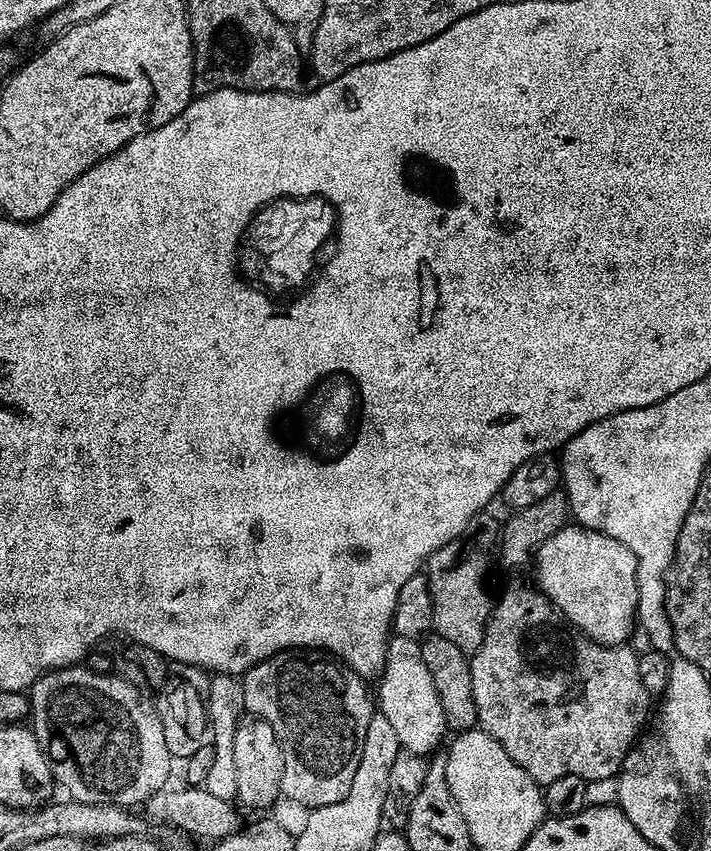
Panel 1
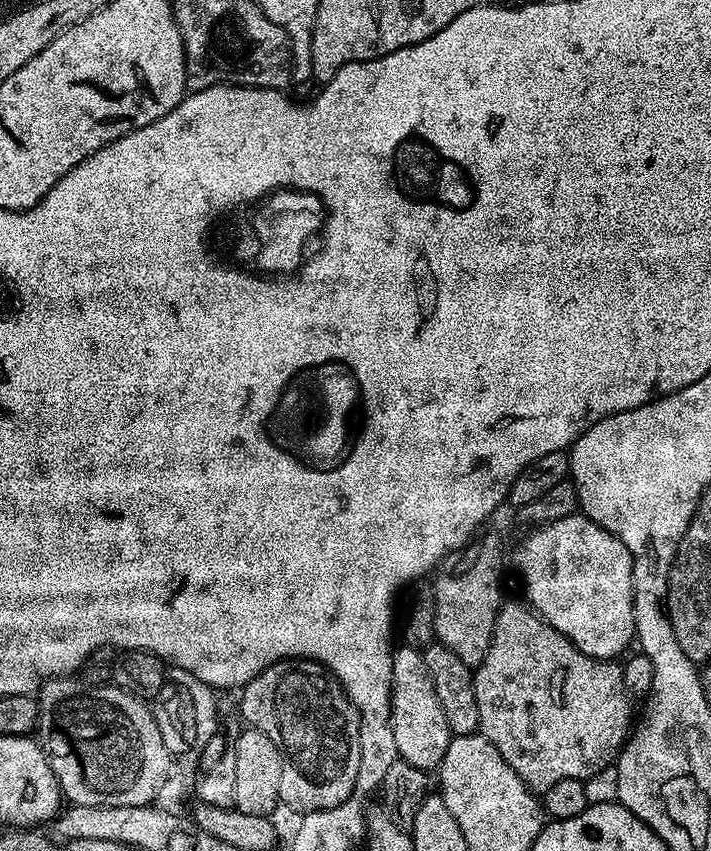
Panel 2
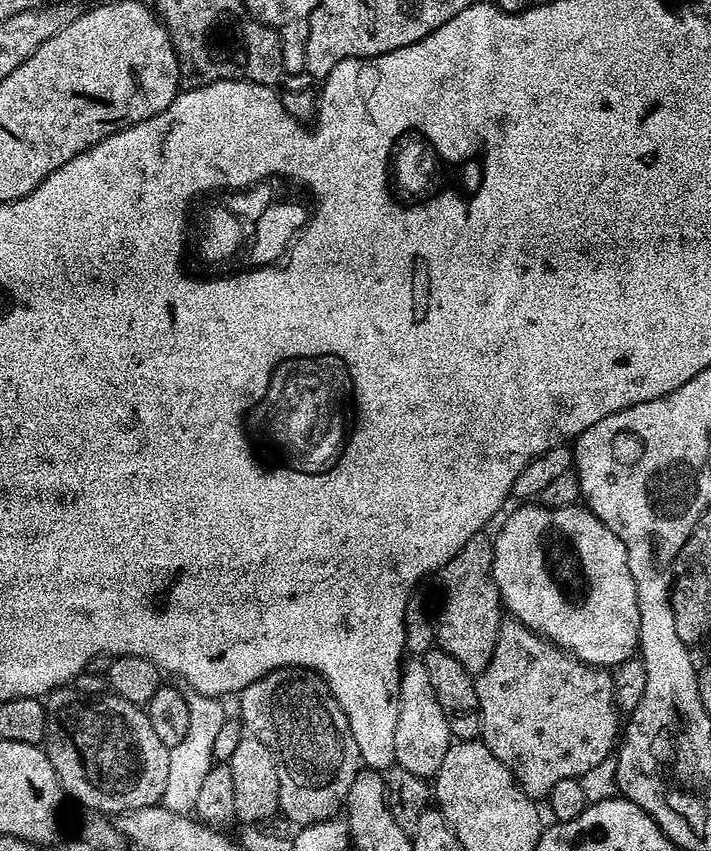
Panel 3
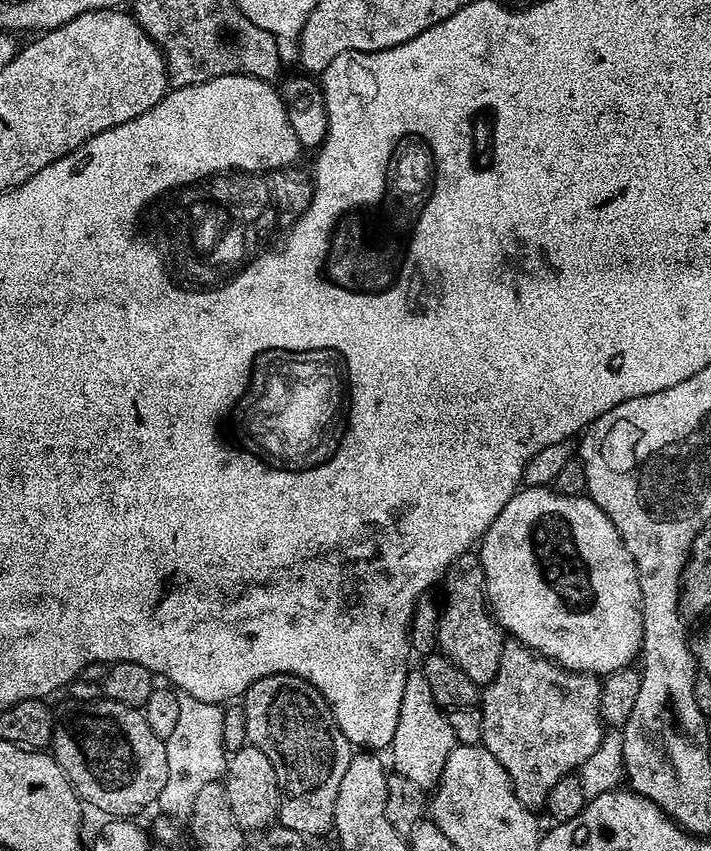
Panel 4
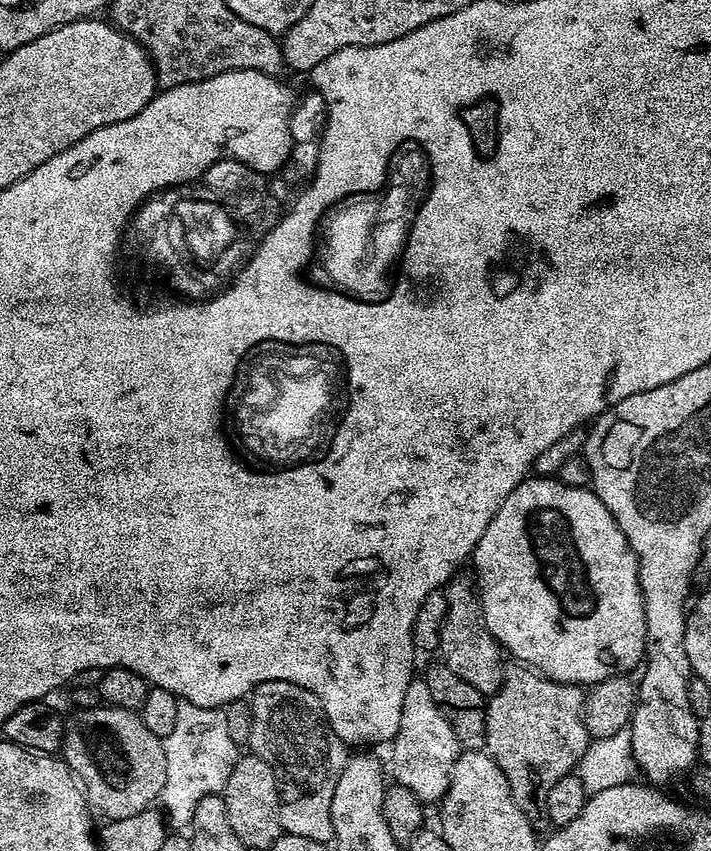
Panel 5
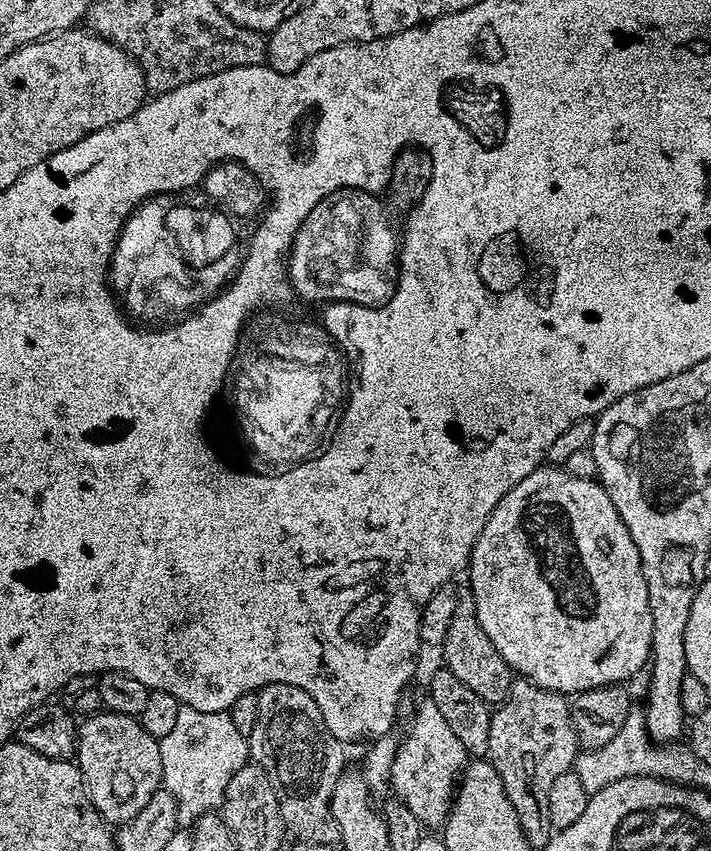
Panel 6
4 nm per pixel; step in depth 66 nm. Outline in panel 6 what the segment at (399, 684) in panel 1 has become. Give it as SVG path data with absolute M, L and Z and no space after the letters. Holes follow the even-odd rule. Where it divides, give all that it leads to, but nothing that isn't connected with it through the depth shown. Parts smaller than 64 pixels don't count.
M427 698L416 708L412 716L412 725L408 728L404 740L399 741L394 766L392 767L392 778L390 788L393 788L395 799L401 800L403 804L414 813L421 825L436 830L443 825L452 810L452 802L458 787L458 781L463 773L466 763L466 753L462 742L458 742L457 736L451 732L446 718L438 706Z

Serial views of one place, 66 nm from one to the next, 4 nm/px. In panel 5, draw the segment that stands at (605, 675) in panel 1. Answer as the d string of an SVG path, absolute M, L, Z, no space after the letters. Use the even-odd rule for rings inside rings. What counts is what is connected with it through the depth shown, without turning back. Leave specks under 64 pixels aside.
M527 666L509 667L504 673L504 685L493 696L487 697L486 738L484 748L492 761L506 774L506 782L510 786L510 794L514 802L531 820L533 825L543 825L548 818L546 798L550 794L550 786L558 782L558 778L569 775L577 767L579 760L590 743L588 727L584 724L584 702L586 692L579 684L563 684L552 680L549 676L541 676L539 672Z

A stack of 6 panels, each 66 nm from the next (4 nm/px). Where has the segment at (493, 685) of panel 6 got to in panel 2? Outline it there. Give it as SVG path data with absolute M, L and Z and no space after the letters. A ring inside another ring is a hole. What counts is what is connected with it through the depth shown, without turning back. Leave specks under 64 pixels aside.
M494 533L475 539L445 556L434 569L430 587L436 599L434 630L436 640L445 644L466 666L475 670L490 650L496 614L500 610L500 540Z

